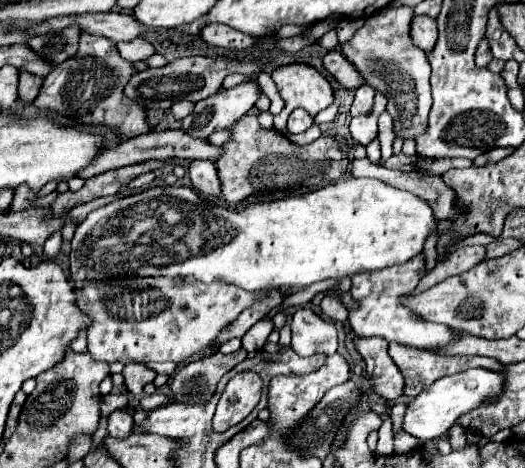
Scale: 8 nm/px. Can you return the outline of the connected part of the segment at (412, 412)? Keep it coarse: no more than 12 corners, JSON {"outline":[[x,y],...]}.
{"outline":[[471,368],[443,376],[409,404],[403,430],[443,436],[479,404],[505,376]]}

